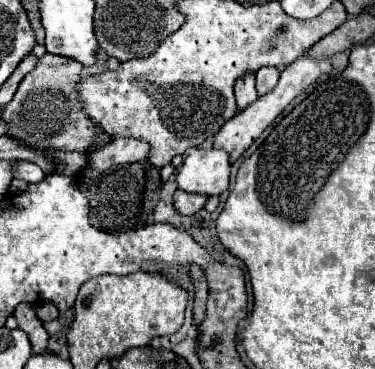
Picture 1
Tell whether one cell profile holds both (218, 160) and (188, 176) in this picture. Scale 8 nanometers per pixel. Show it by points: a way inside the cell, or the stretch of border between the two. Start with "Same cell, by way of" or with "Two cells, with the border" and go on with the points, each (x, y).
Same cell, by way of (210, 162)

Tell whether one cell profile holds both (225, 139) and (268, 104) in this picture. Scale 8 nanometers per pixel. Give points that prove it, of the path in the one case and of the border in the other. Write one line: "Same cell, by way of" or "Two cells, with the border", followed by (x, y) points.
Same cell, by way of (225, 138)

